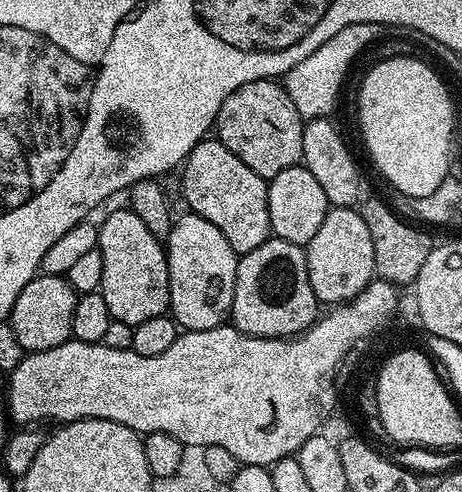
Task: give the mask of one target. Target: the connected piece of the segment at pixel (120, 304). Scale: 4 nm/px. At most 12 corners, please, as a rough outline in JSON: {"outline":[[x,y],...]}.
{"outline":[[129,209],[98,227],[111,320],[170,309],[166,248]]}

